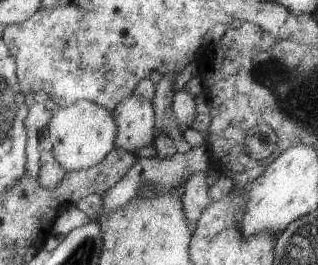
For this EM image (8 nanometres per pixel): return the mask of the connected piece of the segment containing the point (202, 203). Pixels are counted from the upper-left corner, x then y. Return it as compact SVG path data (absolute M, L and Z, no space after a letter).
M198 172L191 175L181 190L181 197L184 204L185 214L191 226L197 228L197 222L212 205L207 186L209 172Z

